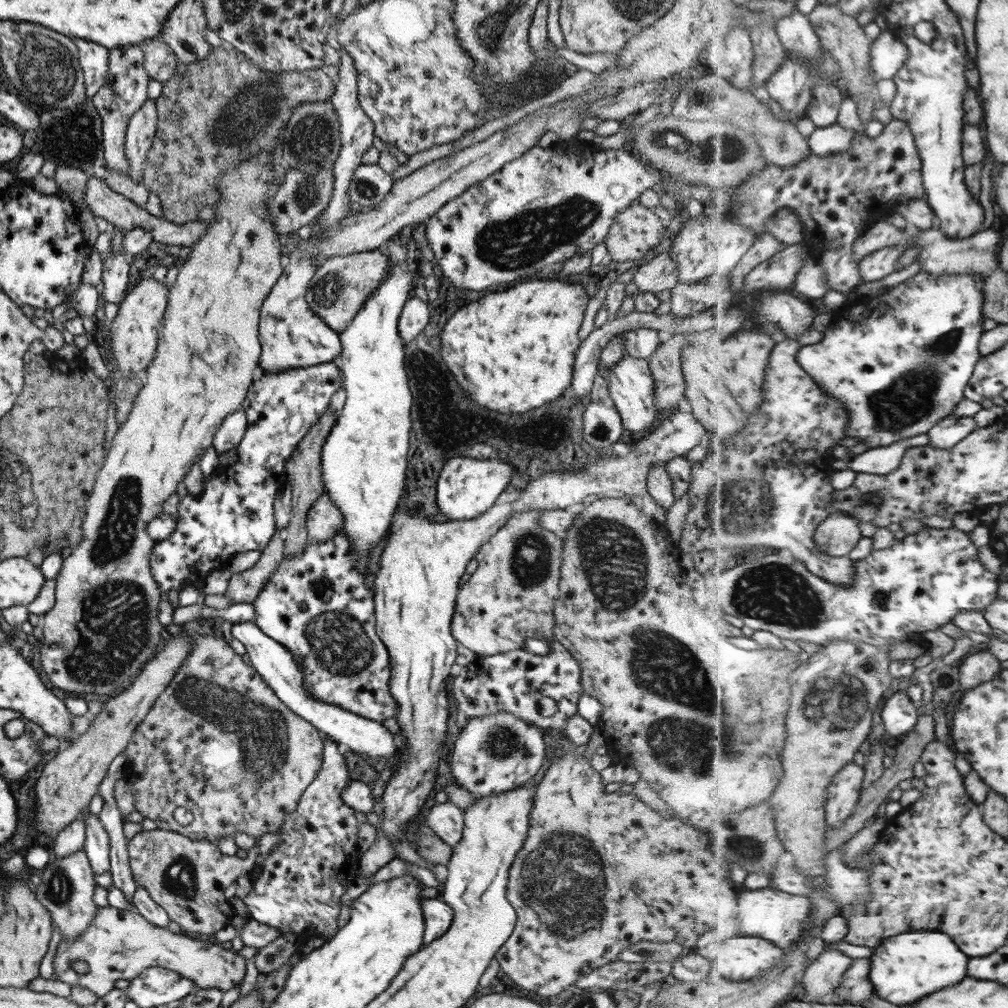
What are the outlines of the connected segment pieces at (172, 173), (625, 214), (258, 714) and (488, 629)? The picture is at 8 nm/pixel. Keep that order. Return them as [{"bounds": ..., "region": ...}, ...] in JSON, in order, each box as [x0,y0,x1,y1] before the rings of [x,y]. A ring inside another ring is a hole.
[{"bounds":[142,43,334,225],"region":[[[224,43],[221,47],[209,46],[209,55],[203,59],[197,60],[190,64],[177,63],[174,74],[167,80],[162,82],[161,92],[157,99],[154,100],[157,114],[157,128],[152,138],[151,146],[144,160],[142,186],[147,191],[153,191],[160,200],[162,217],[173,224],[183,225],[185,222],[196,220],[197,212],[203,206],[211,206],[218,199],[218,190],[216,190],[219,176],[227,172],[229,166],[233,166],[239,161],[248,159],[250,156],[257,153],[269,153],[274,149],[275,140],[277,139],[278,130],[284,126],[289,120],[289,113],[297,106],[305,102],[319,102],[329,100],[334,93],[334,85],[331,80],[321,71],[307,72],[294,71],[281,74],[263,72],[261,69],[254,67],[249,59],[236,49],[233,49],[229,44]]]},{"bounds":[602,202,665,263],"region":[[[636,202],[622,208],[614,217],[602,240],[613,263],[643,257],[665,232],[665,225],[652,209]]]},{"bounds":[123,631,322,842],"region":[[[192,631],[190,635],[191,651],[187,653],[185,661],[179,665],[176,674],[169,681],[165,690],[153,701],[149,712],[141,722],[137,723],[136,730],[126,748],[127,764],[123,778],[131,779],[130,790],[135,799],[134,810],[142,814],[143,818],[149,818],[155,823],[155,828],[163,831],[171,831],[181,836],[186,836],[189,840],[206,840],[215,842],[223,836],[233,836],[236,832],[244,832],[247,836],[260,838],[264,832],[276,832],[285,822],[286,816],[295,811],[301,794],[305,788],[313,782],[319,772],[322,759],[322,739],[320,732],[306,720],[293,714],[285,704],[276,696],[273,690],[265,684],[265,681],[253,670],[241,661],[241,656],[233,652],[223,639],[213,637],[213,635],[203,635]],[[175,808],[188,808],[191,812],[191,822],[186,826],[181,826],[173,819]]]},{"bounds":[449,510,563,657],"region":[[[541,510],[511,513],[505,525],[475,554],[477,568],[457,592],[449,630],[476,657],[523,649],[527,639],[552,638],[552,604],[559,598],[563,542],[541,528],[541,515]]]}]

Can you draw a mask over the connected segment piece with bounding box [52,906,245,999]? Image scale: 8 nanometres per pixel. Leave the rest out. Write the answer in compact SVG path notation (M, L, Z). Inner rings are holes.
M97 907L88 927L74 939L64 941L60 939L55 946L55 954L52 960L52 970L56 974L56 980L72 986L82 986L93 992L98 998L105 996L113 988L116 980L131 980L141 974L146 968L152 966L163 967L173 972L178 972L182 977L192 980L200 989L221 989L223 992L232 986L241 983L245 972L245 958L239 956L232 949L223 949L213 939L197 940L183 932L172 933L166 927L157 926L147 922L136 910L116 909L113 907ZM69 960L83 960L87 964L85 974L75 974L69 970Z

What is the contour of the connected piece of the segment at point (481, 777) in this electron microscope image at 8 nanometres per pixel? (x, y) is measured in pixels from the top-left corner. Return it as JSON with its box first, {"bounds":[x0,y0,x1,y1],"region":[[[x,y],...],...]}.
{"bounds":[451,712,543,797],"region":[[[498,712],[489,716],[474,716],[460,723],[459,738],[454,743],[451,759],[453,781],[459,782],[459,789],[475,797],[497,796],[531,780],[543,762],[543,733],[532,724],[515,718],[510,712]]]}

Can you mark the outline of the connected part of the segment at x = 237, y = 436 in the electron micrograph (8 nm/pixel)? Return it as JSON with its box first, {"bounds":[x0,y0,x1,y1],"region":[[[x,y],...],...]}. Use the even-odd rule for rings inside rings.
{"bounds":[212,408,246,454],"region":[[[242,408],[222,418],[212,438],[212,446],[217,454],[235,448],[240,443],[245,427],[246,414]]]}

